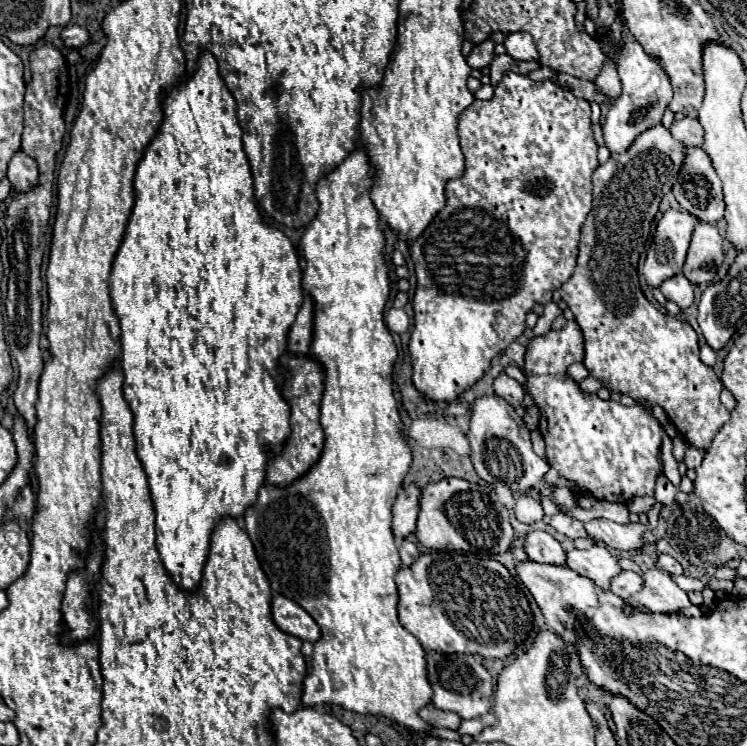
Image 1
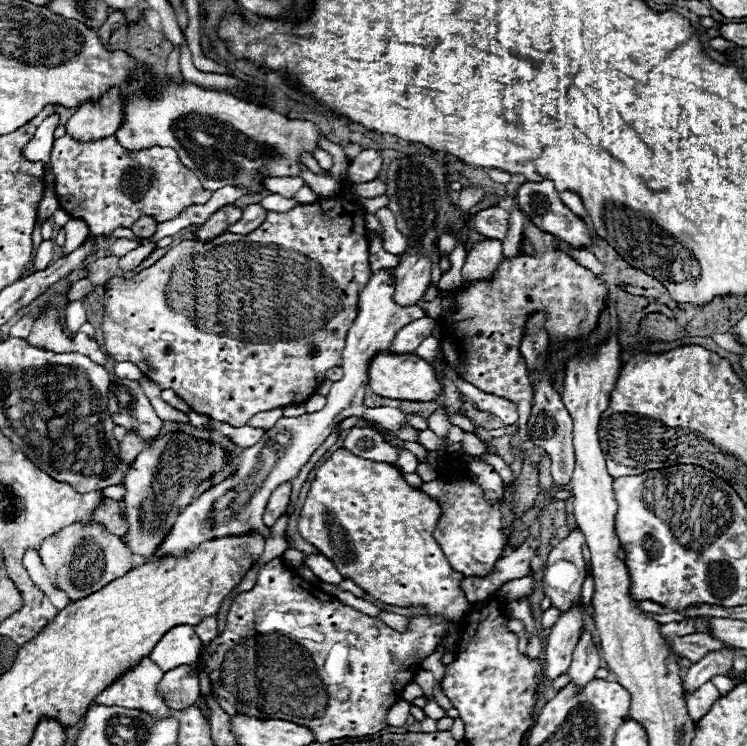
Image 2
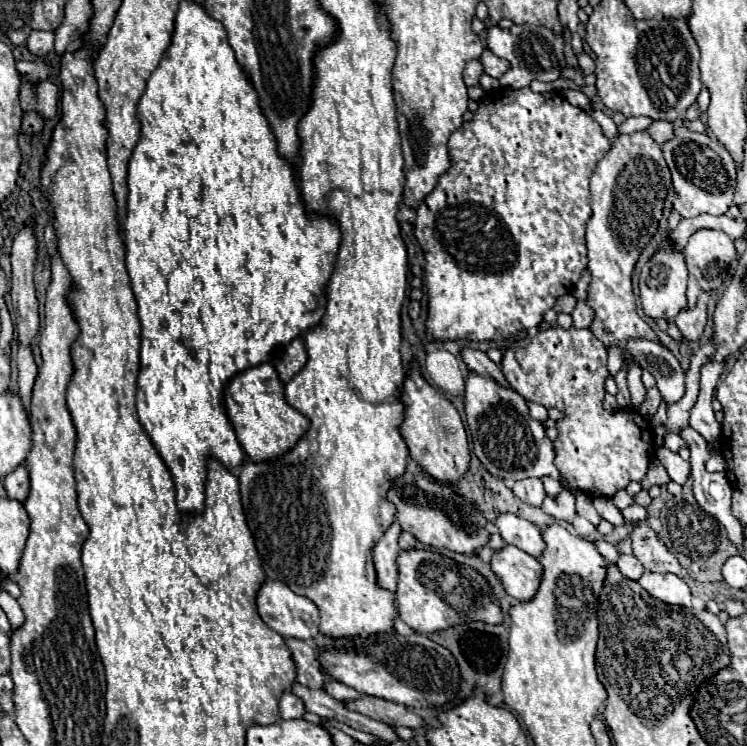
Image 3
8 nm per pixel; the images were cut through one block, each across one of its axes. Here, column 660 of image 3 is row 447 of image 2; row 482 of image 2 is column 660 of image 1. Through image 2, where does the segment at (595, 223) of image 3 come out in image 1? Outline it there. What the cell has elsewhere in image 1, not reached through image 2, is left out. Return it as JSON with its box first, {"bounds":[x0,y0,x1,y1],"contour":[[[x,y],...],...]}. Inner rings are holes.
{"bounds":[560,124,730,450],"contour":[[[658,124],[644,132],[644,136],[638,136],[624,154],[612,154],[606,164],[596,168],[596,172],[592,174],[594,202],[580,230],[576,270],[570,280],[560,286],[560,294],[584,334],[584,366],[588,374],[604,382],[604,388],[612,392],[628,394],[636,402],[646,402],[648,406],[664,408],[666,416],[676,426],[680,436],[684,436],[690,446],[706,450],[720,426],[730,418],[730,412],[720,404],[722,382],[714,374],[714,370],[700,360],[698,334],[694,332],[694,328],[684,320],[678,320],[676,316],[656,310],[644,298],[636,272],[638,258],[644,252],[646,240],[650,236],[650,224],[656,216],[652,214],[652,194],[664,196],[672,190],[684,164],[684,156],[684,144],[680,144],[670,134],[670,130]]]}

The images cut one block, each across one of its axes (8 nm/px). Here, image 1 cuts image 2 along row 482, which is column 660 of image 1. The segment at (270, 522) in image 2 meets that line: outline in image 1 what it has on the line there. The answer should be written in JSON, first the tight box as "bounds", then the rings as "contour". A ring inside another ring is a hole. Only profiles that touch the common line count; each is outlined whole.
{"bounds":[660,274,694,310],"contour":[[[676,274],[668,280],[664,280],[664,284],[660,284],[660,292],[676,302],[682,310],[688,308],[692,302],[694,302],[694,290],[692,290],[692,284],[682,276],[682,274]]]}

